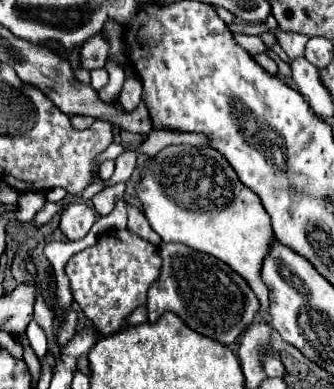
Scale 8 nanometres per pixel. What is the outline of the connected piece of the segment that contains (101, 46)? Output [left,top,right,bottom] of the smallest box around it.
[81,33,109,69]

